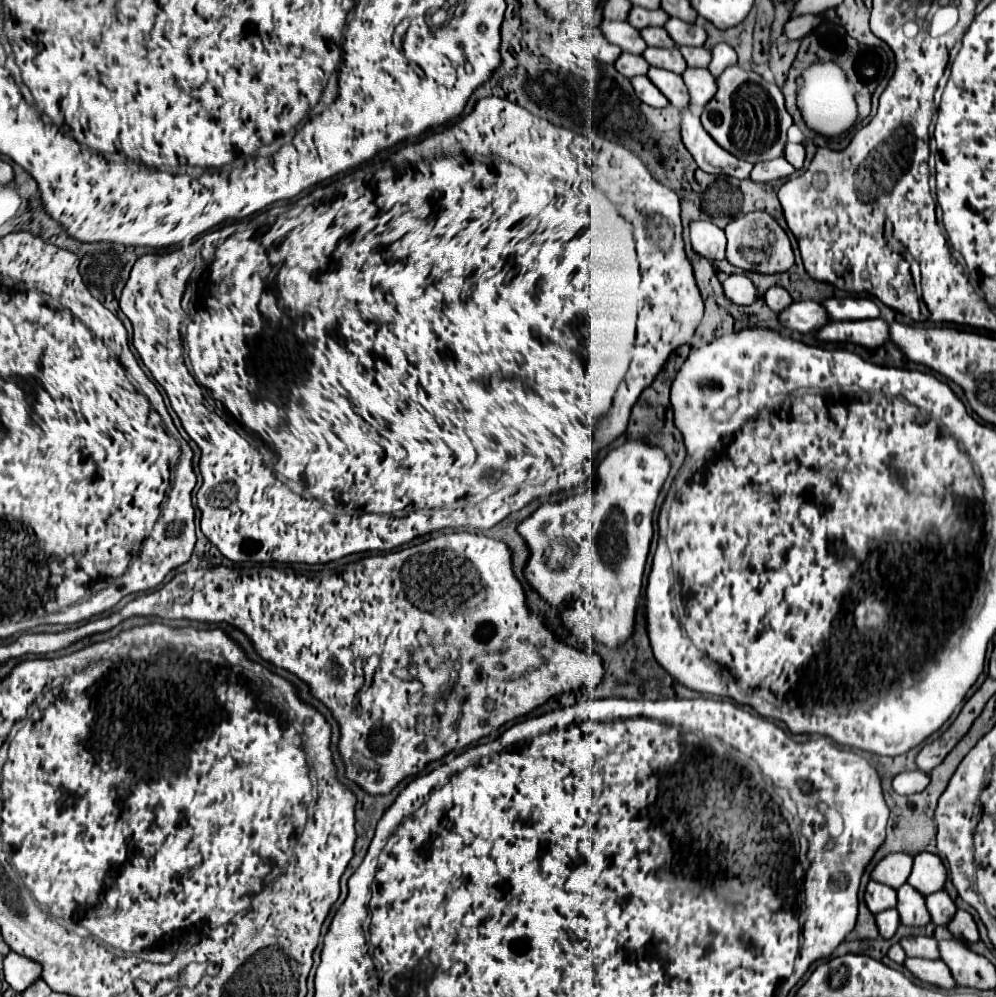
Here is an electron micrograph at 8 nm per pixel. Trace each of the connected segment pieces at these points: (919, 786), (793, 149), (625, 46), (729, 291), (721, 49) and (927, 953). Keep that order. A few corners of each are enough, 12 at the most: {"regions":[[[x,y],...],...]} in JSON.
{"regions":[[[906,771],[894,777],[898,795],[914,795],[928,787],[930,777],[922,771]],[[786,143],[784,157],[796,169],[802,167],[806,153],[798,143]],[[608,21],[606,39],[622,51],[642,55],[640,31],[626,21]],[[728,275],[722,287],[736,305],[752,305],[756,289],[746,275]],[[726,43],[712,49],[710,73],[718,77],[736,63],[734,49]],[[902,937],[908,957],[938,959],[936,939]]]}

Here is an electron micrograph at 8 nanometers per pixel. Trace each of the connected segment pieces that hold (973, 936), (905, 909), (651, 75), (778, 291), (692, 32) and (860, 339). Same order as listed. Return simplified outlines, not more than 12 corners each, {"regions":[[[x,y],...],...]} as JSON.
{"regions":[[[964,909],[948,929],[962,943],[978,941],[976,923]],[[908,883],[898,889],[896,909],[904,925],[926,925],[924,895]],[[648,69],[648,79],[674,107],[688,105],[688,91],[678,73]],[[770,287],[764,301],[780,313],[792,303],[784,287]],[[670,17],[664,25],[678,47],[700,47],[706,31],[700,21]],[[884,319],[828,321],[820,341],[874,349],[888,341]]]}

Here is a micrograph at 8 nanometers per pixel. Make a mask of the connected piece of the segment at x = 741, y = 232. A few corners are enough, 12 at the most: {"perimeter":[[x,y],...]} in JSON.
{"perimeter":[[768,213],[726,225],[726,259],[744,271],[794,265],[786,231]]}

